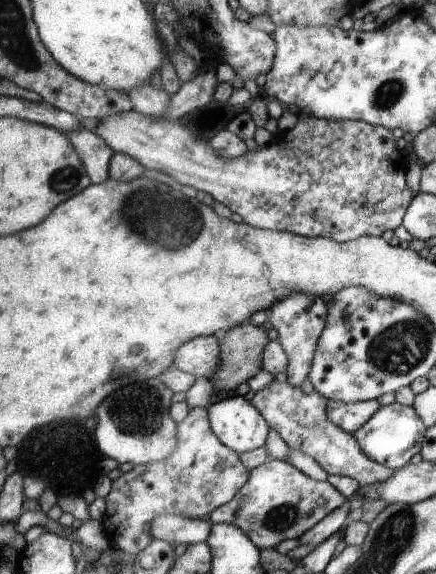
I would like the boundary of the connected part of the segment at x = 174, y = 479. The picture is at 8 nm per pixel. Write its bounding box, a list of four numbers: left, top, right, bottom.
[102,408,250,557]

